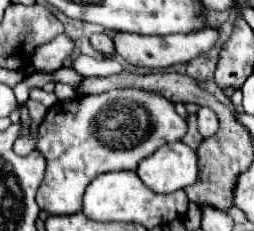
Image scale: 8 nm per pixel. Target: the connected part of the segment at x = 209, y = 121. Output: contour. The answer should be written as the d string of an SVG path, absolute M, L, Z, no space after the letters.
M199 108L197 112L197 130L203 138L215 134L215 130L219 128L219 120L215 118L215 112L211 108Z

